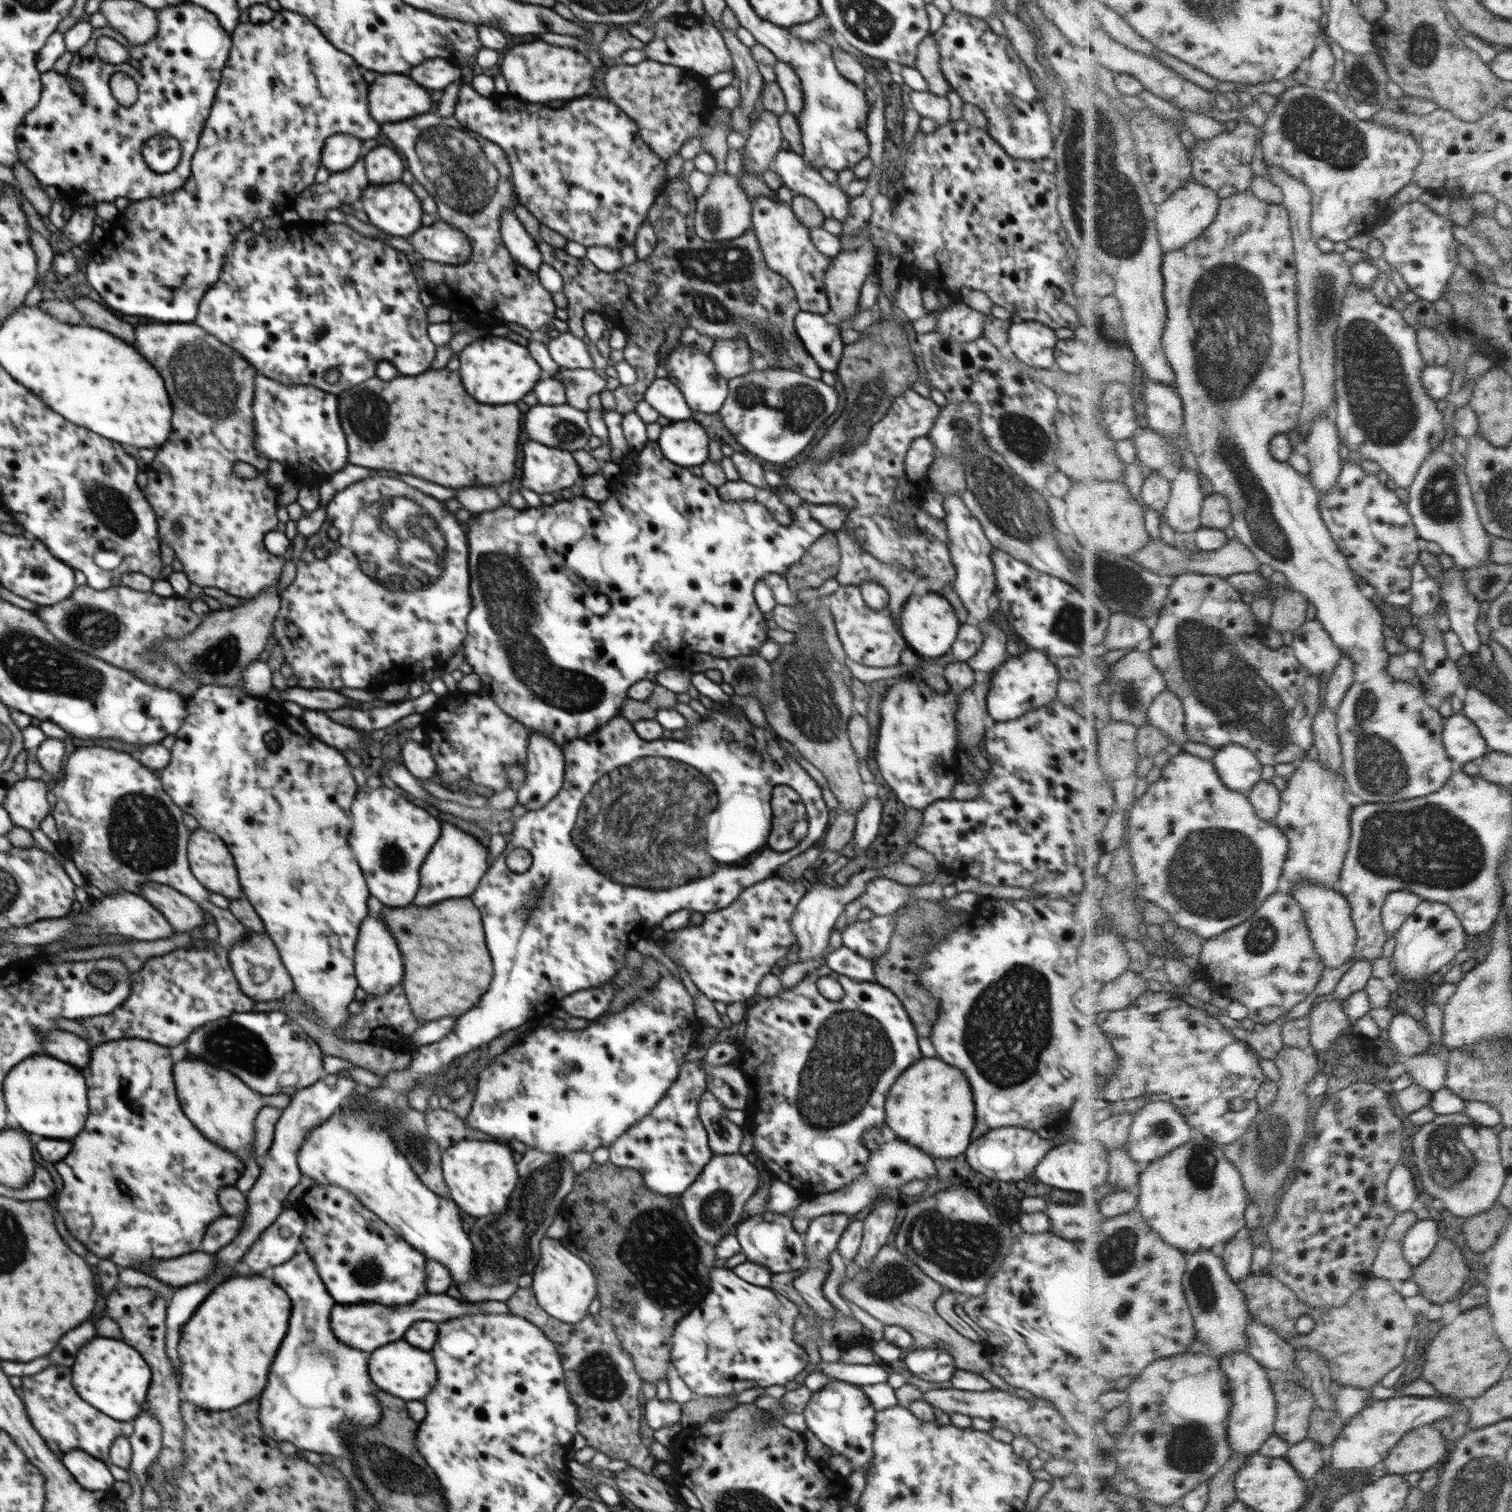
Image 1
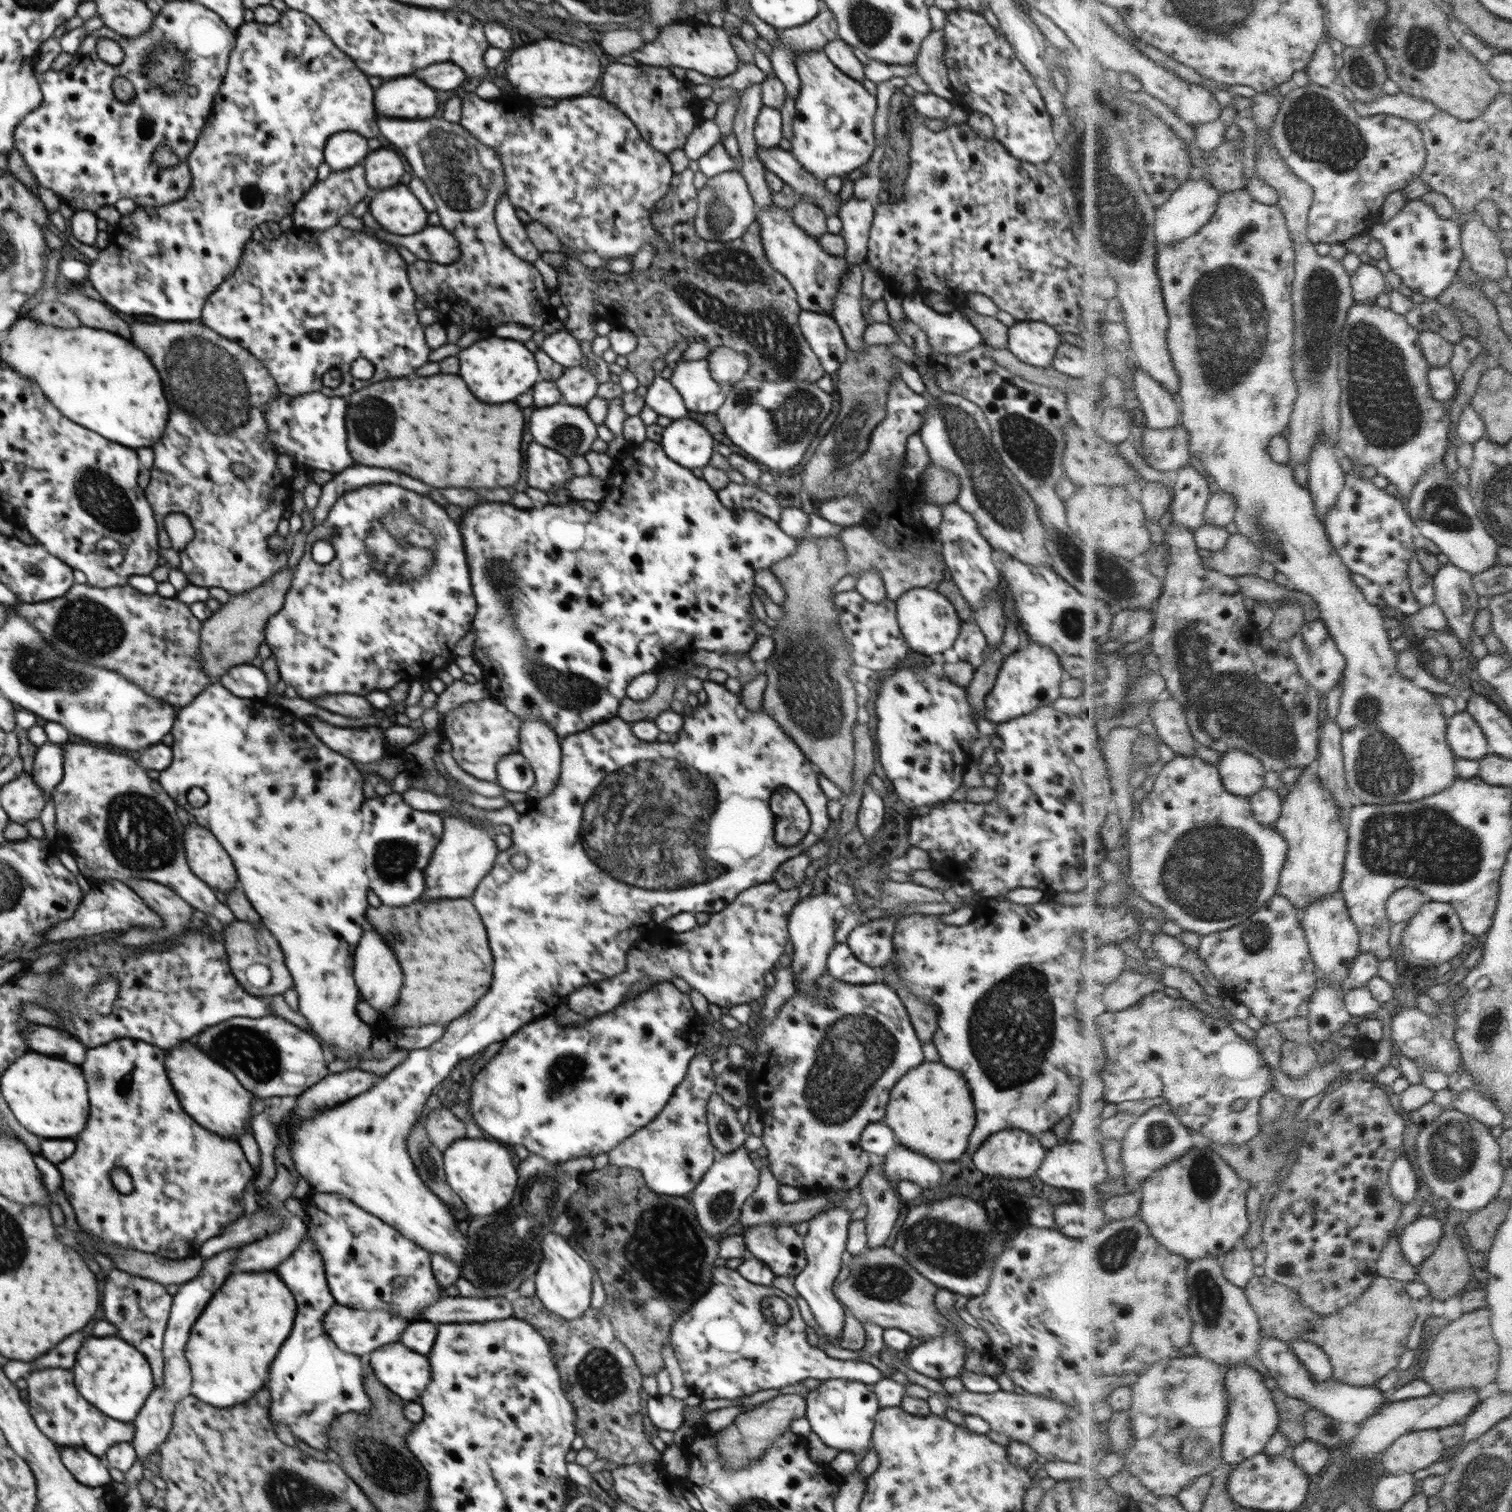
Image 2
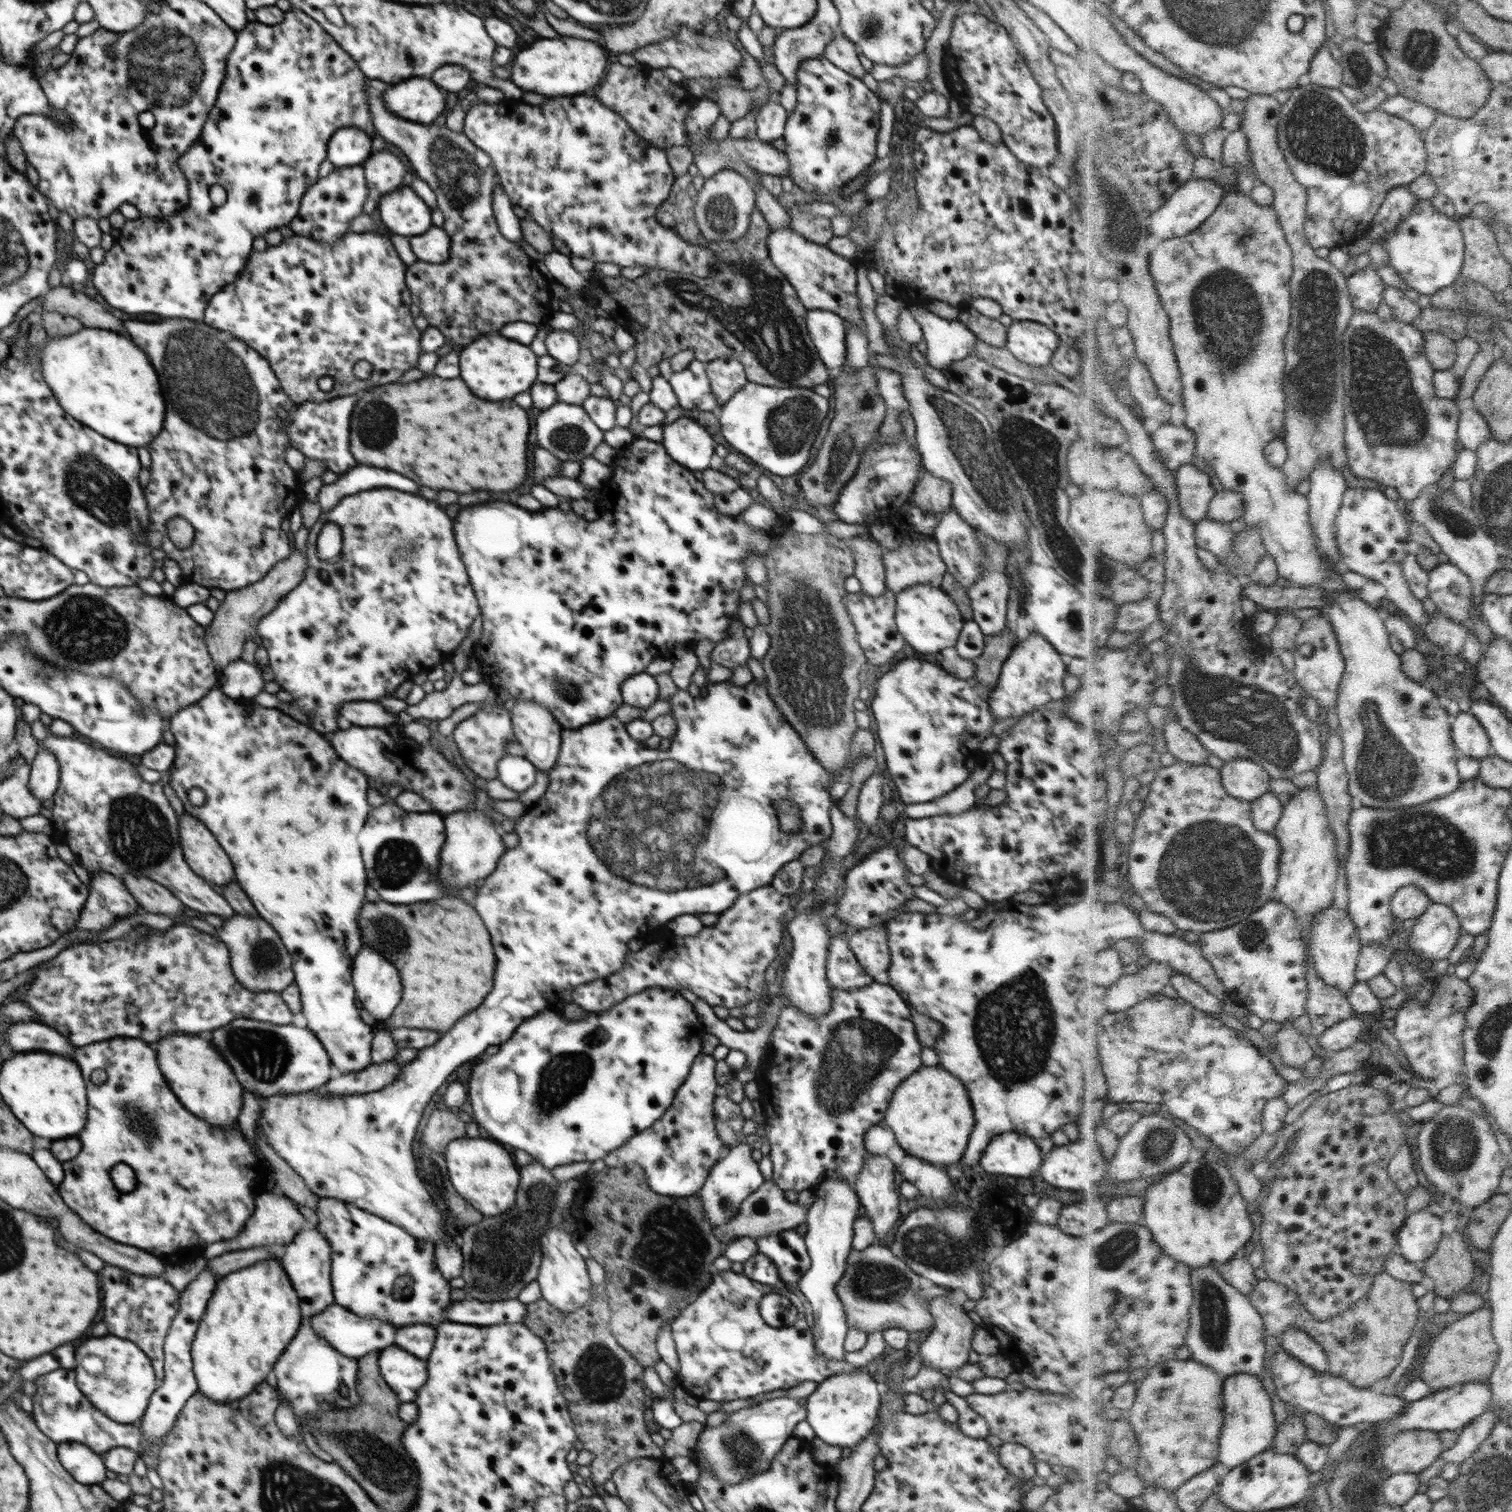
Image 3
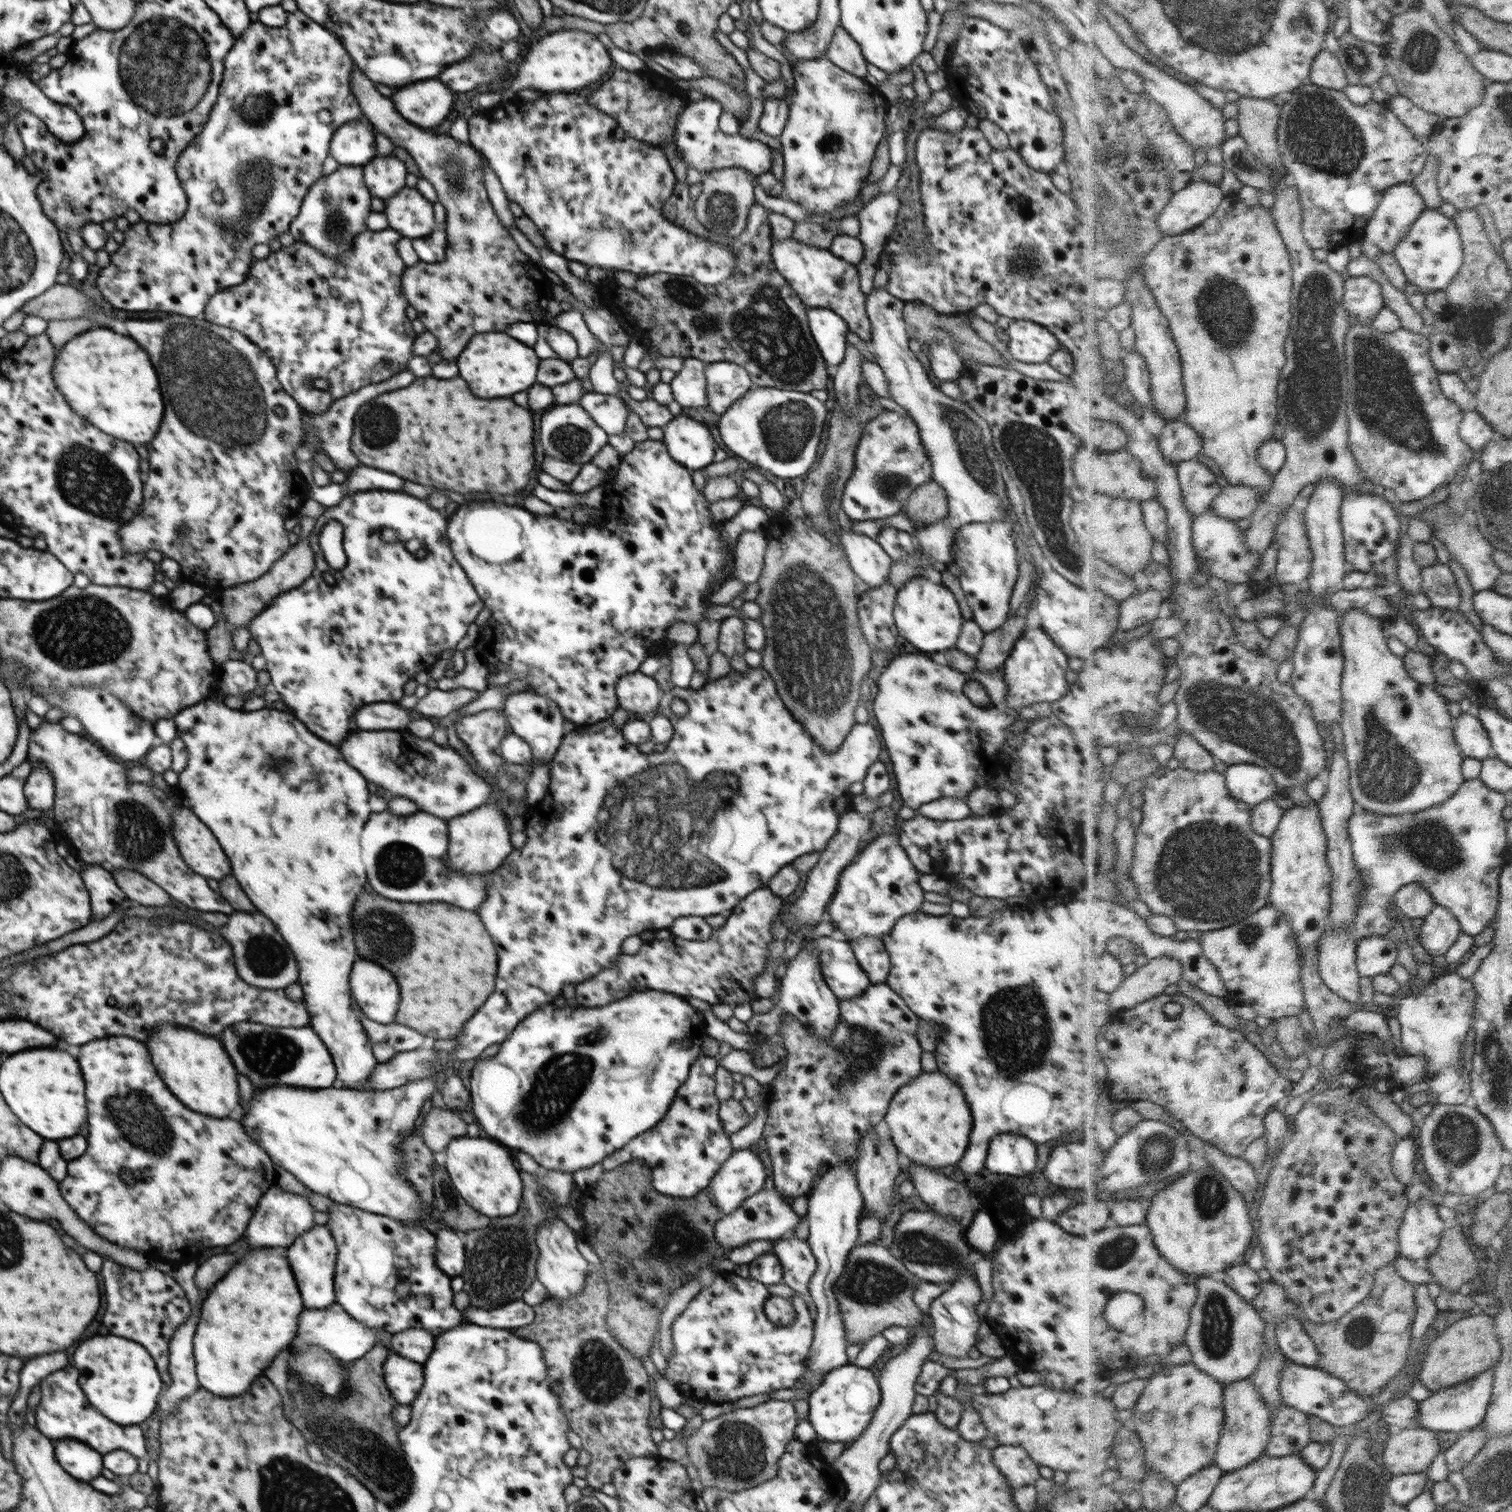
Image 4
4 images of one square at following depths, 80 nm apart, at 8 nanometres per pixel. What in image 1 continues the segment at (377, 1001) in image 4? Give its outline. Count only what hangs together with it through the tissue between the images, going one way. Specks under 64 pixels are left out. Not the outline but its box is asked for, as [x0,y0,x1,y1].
[355,895,404,997]

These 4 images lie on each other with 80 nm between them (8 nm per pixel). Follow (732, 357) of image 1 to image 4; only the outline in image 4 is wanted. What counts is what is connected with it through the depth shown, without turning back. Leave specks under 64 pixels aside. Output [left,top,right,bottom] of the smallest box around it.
[705,362,754,415]

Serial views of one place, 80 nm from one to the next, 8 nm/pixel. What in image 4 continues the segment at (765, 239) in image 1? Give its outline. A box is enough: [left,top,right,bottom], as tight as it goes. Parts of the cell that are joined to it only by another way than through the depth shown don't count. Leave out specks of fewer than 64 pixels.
[771,237,871,342]

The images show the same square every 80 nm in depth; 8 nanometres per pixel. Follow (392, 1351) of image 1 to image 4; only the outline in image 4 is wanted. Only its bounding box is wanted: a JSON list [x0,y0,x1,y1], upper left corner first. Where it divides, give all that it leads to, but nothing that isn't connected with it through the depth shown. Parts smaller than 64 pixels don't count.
[383,1352,423,1405]

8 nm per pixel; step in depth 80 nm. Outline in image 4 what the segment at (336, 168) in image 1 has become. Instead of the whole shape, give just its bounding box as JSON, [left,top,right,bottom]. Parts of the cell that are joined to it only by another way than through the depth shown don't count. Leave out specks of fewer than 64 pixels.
[329,119,378,166]

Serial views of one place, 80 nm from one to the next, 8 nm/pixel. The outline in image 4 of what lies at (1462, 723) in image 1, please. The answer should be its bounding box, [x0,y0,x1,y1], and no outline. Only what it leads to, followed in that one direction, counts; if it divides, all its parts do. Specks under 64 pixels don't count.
[1455,712,1495,761]

